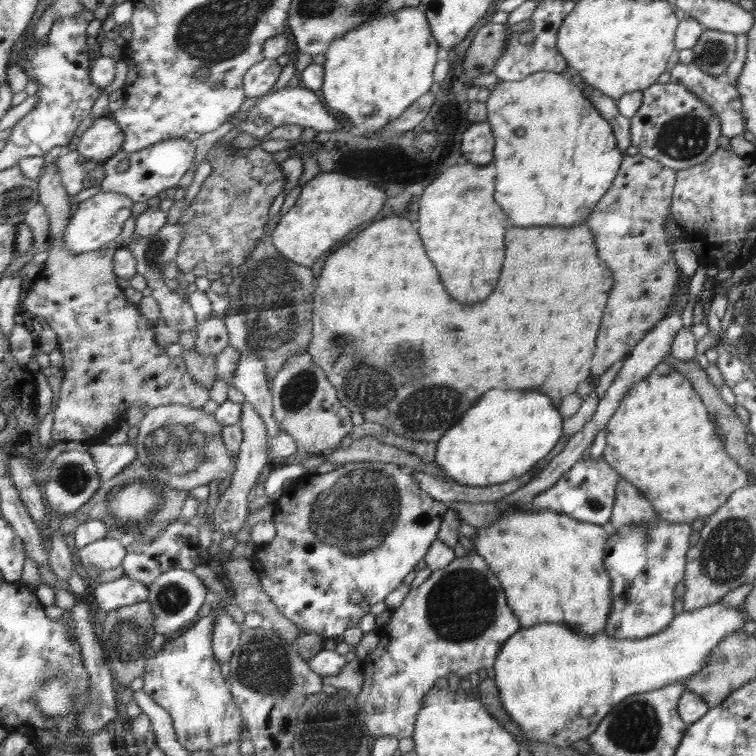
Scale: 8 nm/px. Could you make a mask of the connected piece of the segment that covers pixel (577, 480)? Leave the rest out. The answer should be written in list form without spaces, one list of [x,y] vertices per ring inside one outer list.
[[[580,459],[562,478],[549,490],[544,490],[526,505],[520,505],[519,511],[552,511],[565,514],[585,523],[609,526],[619,492],[619,483],[622,476],[616,468],[600,459]]]

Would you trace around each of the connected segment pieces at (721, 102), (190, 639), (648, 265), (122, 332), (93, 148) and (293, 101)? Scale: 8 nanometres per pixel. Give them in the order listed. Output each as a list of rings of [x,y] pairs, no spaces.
[[[679,62],[670,74],[669,82],[686,85],[715,109],[722,119],[724,136],[731,139],[737,134],[743,134],[743,130],[747,129],[746,120],[743,120],[741,96],[728,80],[704,73],[694,62]]]
[[[210,613],[202,617],[184,632],[182,636],[174,637],[172,641],[157,651],[147,664],[144,674],[143,689],[157,704],[168,710],[172,718],[176,740],[186,749],[186,752],[208,751],[228,742],[240,742],[246,734],[247,724],[235,698],[232,697],[230,685],[221,673],[221,663],[214,653],[214,630],[217,616]]]
[[[643,154],[625,155],[616,178],[606,194],[595,204],[594,210],[588,216],[586,226],[594,233],[598,245],[599,256],[616,276],[616,288],[612,288],[612,300],[608,300],[608,312],[604,312],[604,328],[600,328],[600,348],[596,348],[595,382],[618,363],[634,346],[644,338],[646,332],[656,325],[656,322],[666,314],[670,304],[674,286],[678,282],[678,266],[674,256],[666,244],[664,222],[670,210],[670,196],[674,196],[674,186],[678,172],[660,164],[660,161]]]
[[[60,155],[44,169],[44,175],[40,179],[40,203],[48,207],[52,214],[51,237],[54,237],[54,244],[49,253],[47,267],[33,284],[33,289],[28,292],[24,304],[27,310],[37,317],[44,317],[51,325],[58,336],[58,349],[65,358],[65,377],[55,408],[52,438],[56,442],[82,440],[90,444],[106,443],[124,423],[123,415],[129,406],[141,403],[153,409],[162,405],[179,404],[201,409],[208,402],[209,390],[188,372],[187,362],[182,355],[176,358],[168,356],[166,348],[156,342],[154,324],[140,312],[137,304],[126,298],[125,283],[120,283],[115,270],[117,249],[104,248],[74,254],[64,246],[64,235],[75,213],[72,212],[74,198],[64,186],[59,160]]]
[[[109,114],[96,120],[83,133],[75,149],[89,160],[105,163],[122,151],[126,142],[127,132],[123,125]]]
[[[289,87],[278,89],[274,93],[263,95],[257,105],[254,105],[247,116],[238,121],[242,132],[248,132],[254,138],[262,138],[270,134],[274,128],[283,124],[297,124],[303,128],[314,128],[317,132],[338,132],[342,131],[342,124],[338,118],[330,116],[330,112],[322,106],[322,102],[318,100],[318,96],[314,94],[312,89],[304,87]]]

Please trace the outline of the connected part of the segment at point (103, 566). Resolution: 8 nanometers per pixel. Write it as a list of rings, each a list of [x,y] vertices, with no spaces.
[[[116,535],[112,538],[103,538],[79,549],[78,554],[84,568],[88,572],[94,570],[114,570],[124,564],[128,548],[122,544]]]

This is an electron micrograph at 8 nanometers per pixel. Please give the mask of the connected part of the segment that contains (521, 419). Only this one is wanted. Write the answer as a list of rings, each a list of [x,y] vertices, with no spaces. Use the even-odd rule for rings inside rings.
[[[492,390],[492,392],[488,392],[488,396],[484,396],[484,400],[480,400],[480,404],[472,406],[472,412],[468,412],[468,416],[464,416],[464,420],[460,424],[456,424],[456,428],[452,428],[452,432],[450,430],[446,431],[442,438],[437,440],[434,462],[448,479],[455,480],[461,485],[488,487],[493,484],[507,483],[509,480],[518,479],[519,476],[526,475],[534,464],[550,454],[554,446],[558,444],[560,436],[562,436],[562,414],[552,406],[552,400],[546,394],[542,394],[542,392],[528,392],[528,390],[508,390],[508,392],[506,390]]]

